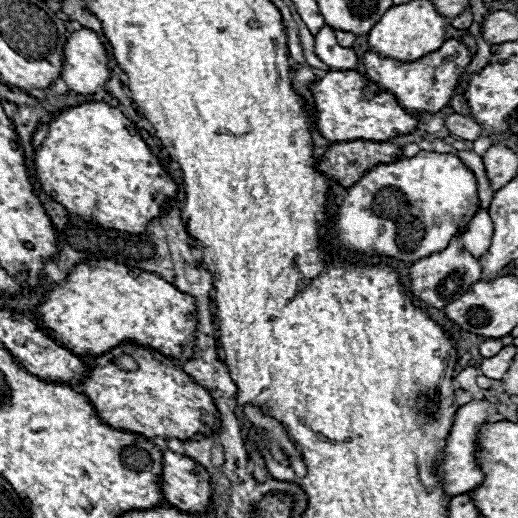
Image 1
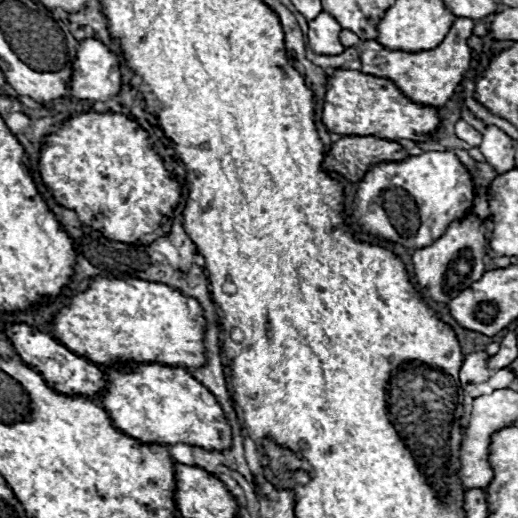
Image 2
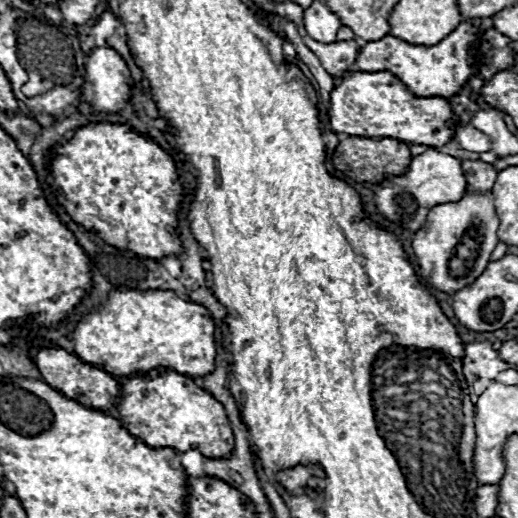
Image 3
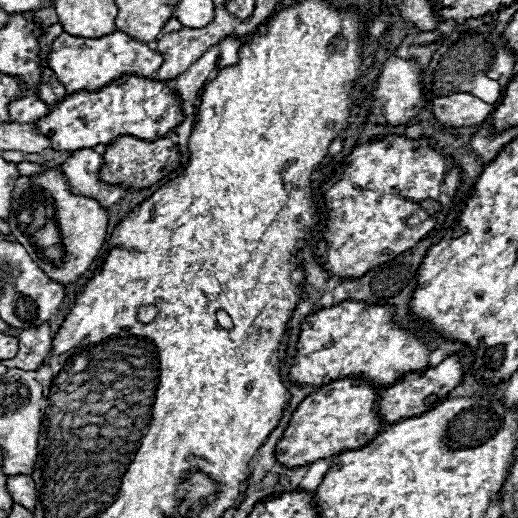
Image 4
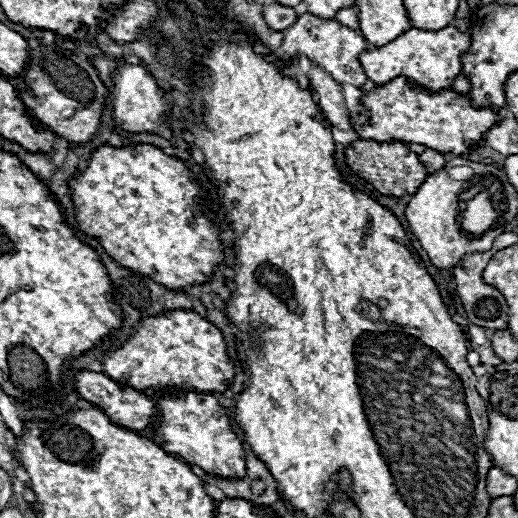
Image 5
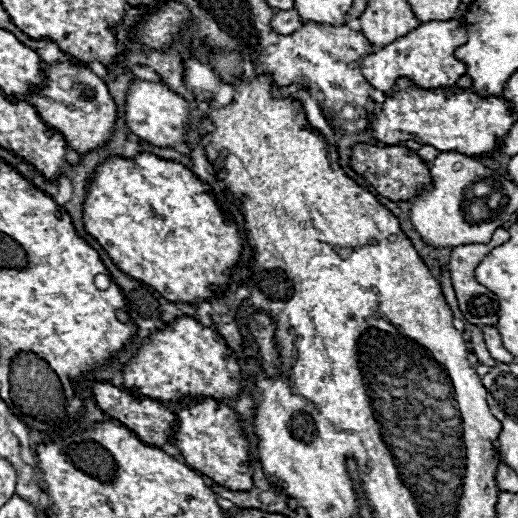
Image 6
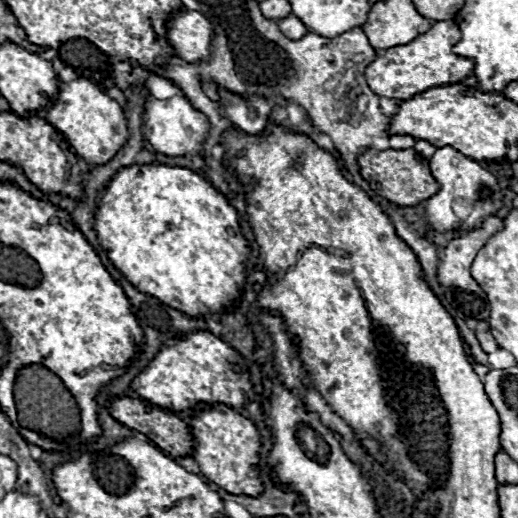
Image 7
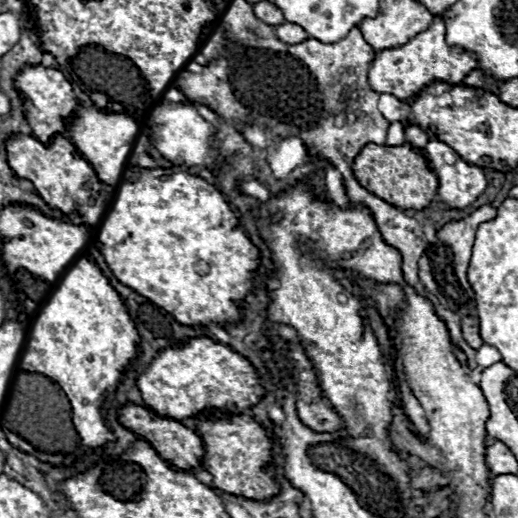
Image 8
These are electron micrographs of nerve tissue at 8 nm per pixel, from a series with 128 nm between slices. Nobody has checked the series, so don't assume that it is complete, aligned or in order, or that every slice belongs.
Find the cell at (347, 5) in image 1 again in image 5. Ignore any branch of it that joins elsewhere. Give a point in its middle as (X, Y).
(382, 16)

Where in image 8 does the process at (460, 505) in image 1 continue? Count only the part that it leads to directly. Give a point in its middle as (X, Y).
(501, 459)

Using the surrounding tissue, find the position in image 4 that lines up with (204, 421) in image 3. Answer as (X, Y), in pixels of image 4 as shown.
(313, 421)

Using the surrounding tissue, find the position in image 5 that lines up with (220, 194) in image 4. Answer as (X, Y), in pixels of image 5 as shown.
(297, 194)

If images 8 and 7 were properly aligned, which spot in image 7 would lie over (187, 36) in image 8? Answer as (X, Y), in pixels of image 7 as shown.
(176, 30)

